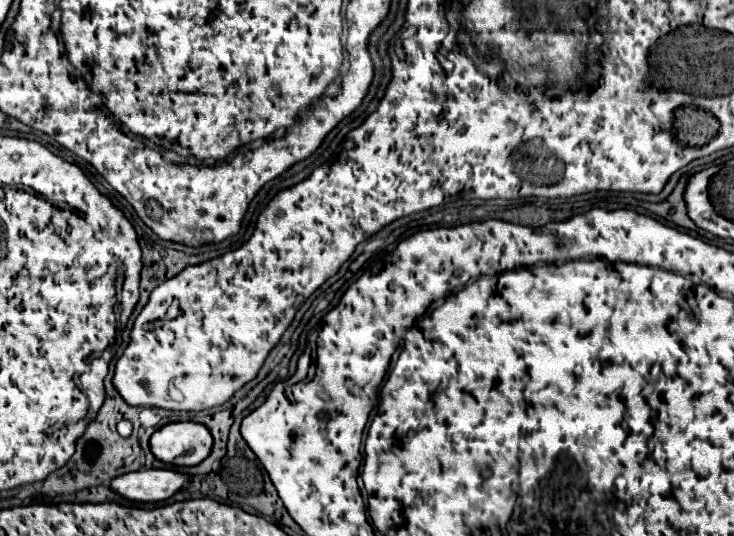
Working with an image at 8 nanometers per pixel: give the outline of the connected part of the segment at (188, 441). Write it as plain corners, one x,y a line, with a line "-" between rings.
170,422
150,438
152,454
168,464
196,466
214,446
214,438
204,424
198,422

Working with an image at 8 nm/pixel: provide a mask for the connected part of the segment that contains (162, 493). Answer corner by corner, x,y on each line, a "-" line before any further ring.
144,468
144,470
114,478
110,482
110,488
128,500
162,502
162,500
168,500
170,496
174,496
190,480
192,480
190,474
182,474
176,470

